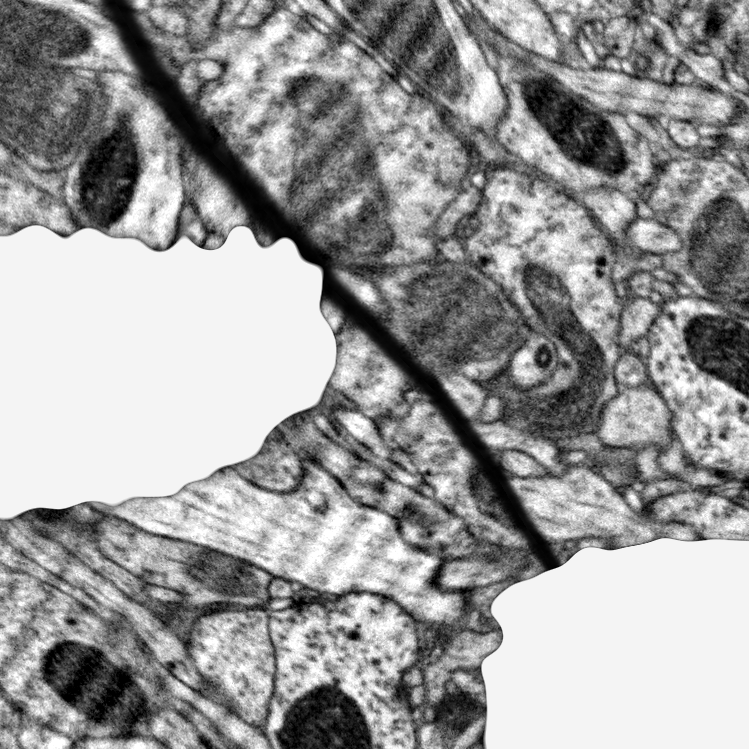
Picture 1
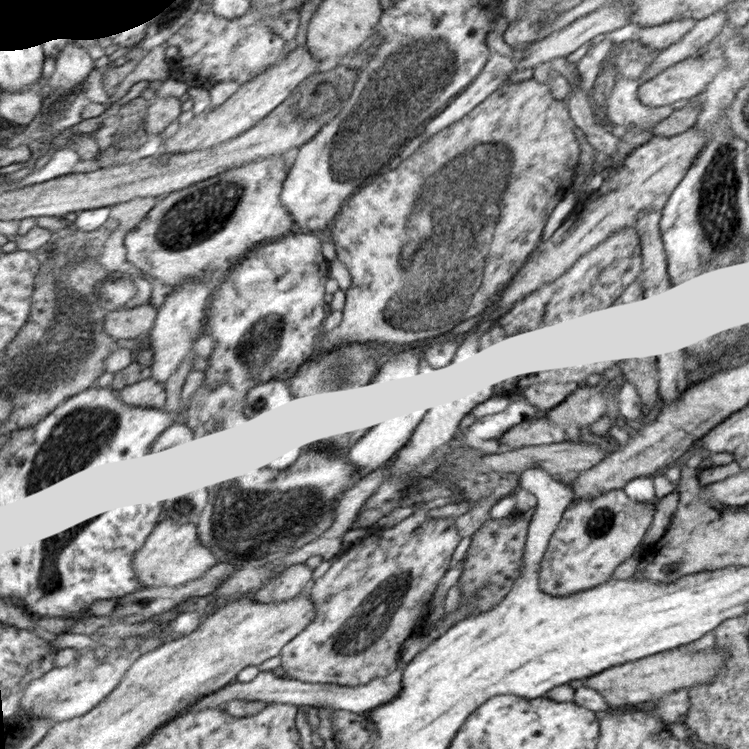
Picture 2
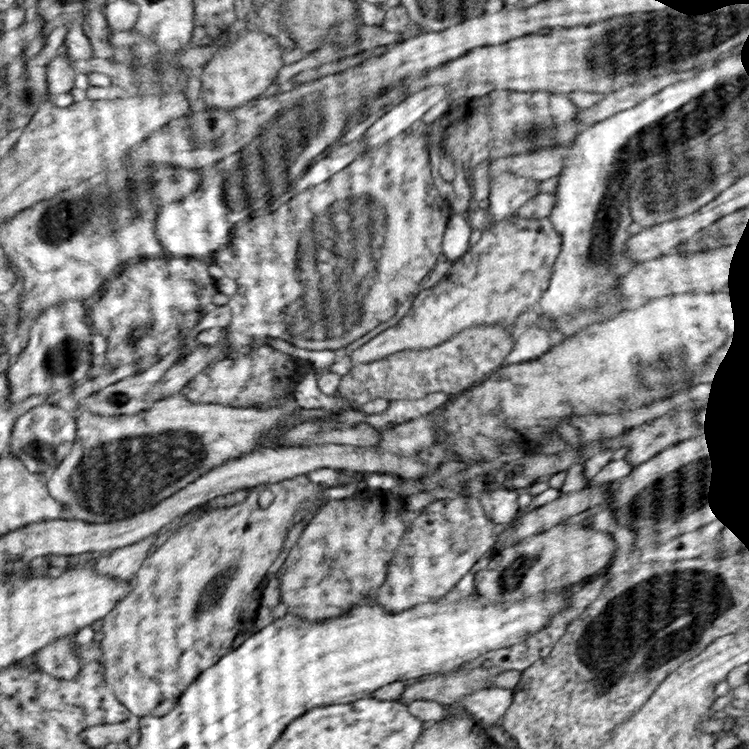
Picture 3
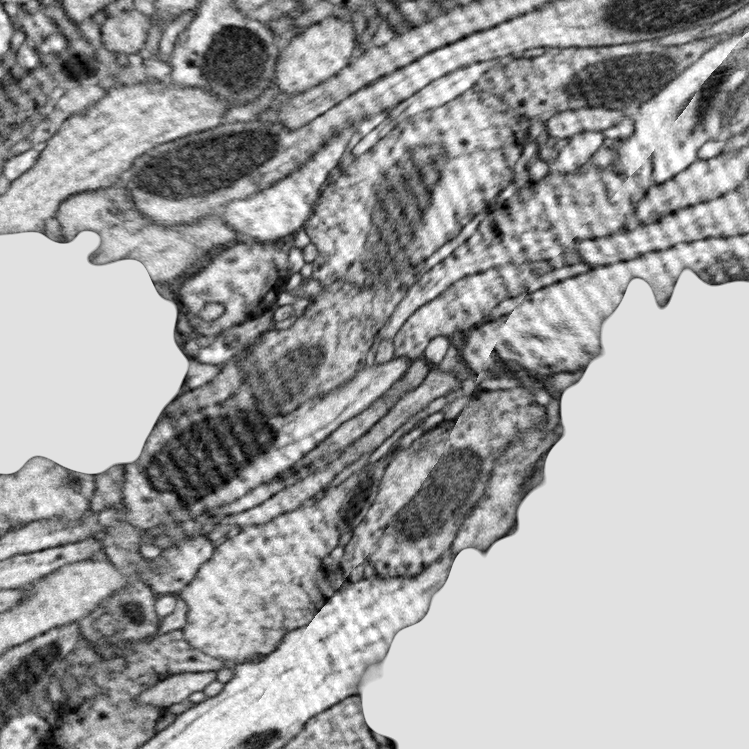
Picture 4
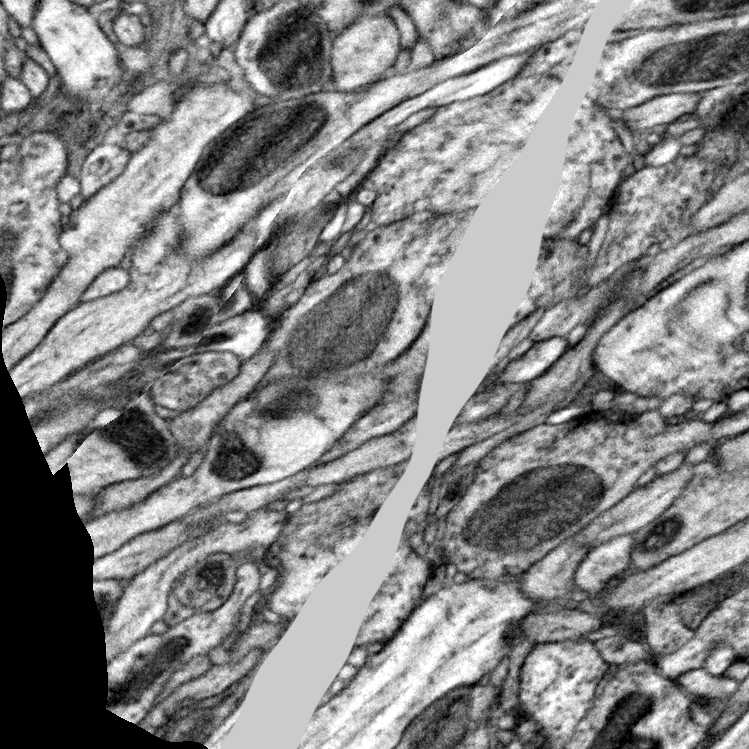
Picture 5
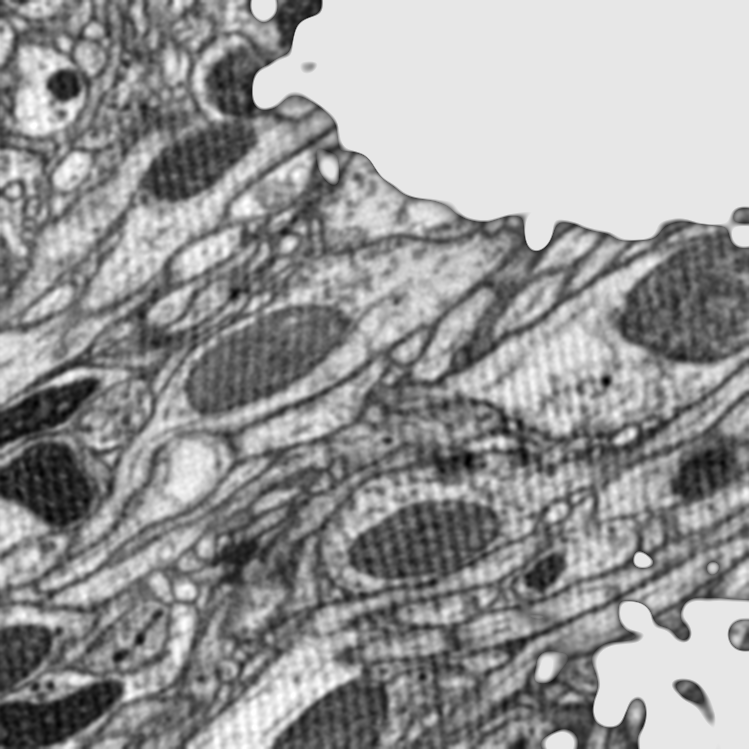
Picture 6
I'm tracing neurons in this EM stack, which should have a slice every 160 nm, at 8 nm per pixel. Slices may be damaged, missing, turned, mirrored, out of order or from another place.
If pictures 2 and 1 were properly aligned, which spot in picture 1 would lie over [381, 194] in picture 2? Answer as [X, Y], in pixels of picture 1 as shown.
[419, 119]

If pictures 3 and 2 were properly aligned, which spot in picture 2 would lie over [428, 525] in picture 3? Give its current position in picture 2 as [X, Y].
[577, 525]

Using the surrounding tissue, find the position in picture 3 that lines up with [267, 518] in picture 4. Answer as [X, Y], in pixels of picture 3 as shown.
[190, 535]

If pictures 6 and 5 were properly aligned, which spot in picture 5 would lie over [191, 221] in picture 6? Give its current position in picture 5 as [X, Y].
[243, 215]

